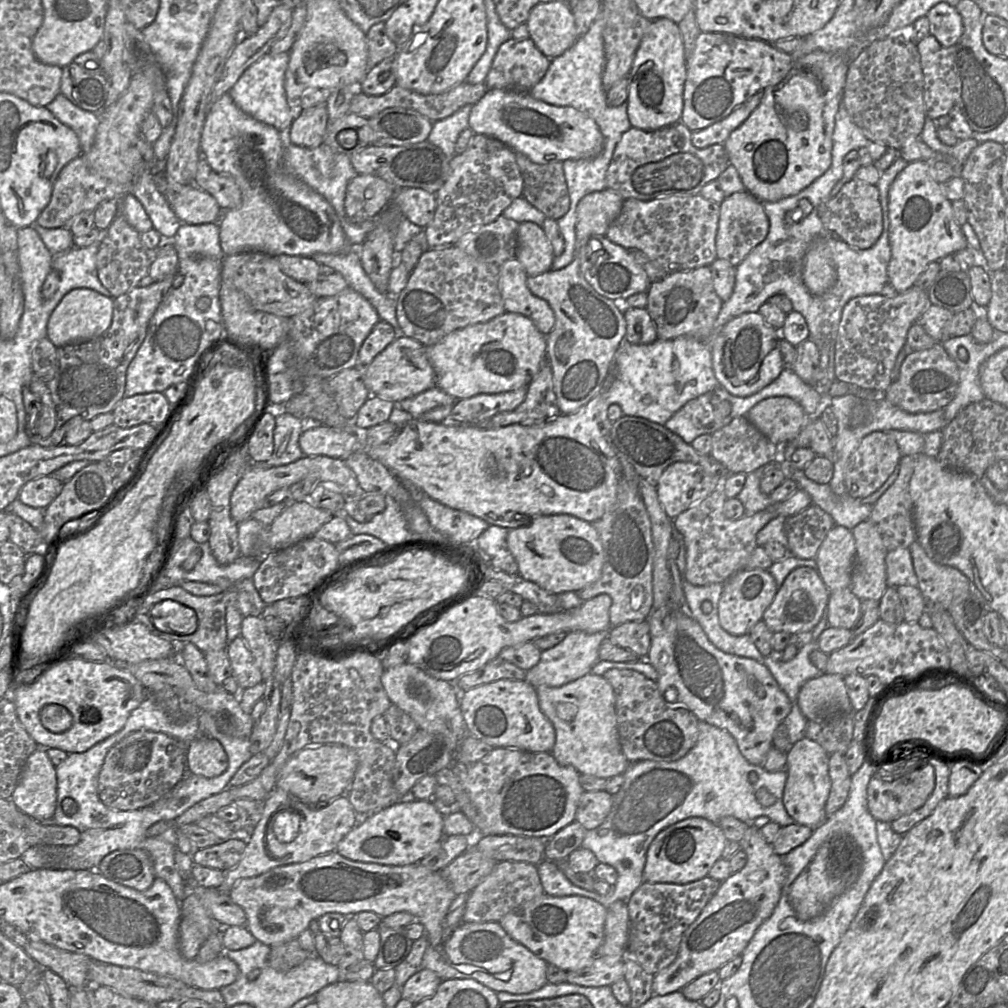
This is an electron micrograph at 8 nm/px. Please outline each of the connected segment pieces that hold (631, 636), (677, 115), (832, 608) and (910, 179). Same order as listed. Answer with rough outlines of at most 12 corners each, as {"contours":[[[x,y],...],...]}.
{"contours":[[[647,620],[611,627],[607,638],[646,660],[651,644]],[[653,20],[627,75],[633,127],[681,120],[680,29]],[[850,588],[828,600],[828,626],[851,629],[861,600]],[[927,161],[889,189],[888,283],[968,247]]]}

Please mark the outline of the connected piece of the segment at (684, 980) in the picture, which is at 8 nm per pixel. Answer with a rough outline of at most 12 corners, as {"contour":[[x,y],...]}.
{"contour":[[750,825],[747,855],[684,932],[654,995],[740,956],[787,874]]}

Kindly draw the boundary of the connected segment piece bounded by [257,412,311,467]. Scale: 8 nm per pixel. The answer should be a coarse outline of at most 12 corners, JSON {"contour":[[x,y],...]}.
{"contour":[[277,412],[274,450],[261,466],[287,465],[303,457],[301,433],[311,424]]}

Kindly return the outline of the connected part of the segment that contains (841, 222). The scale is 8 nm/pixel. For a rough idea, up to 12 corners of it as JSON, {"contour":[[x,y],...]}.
{"contour":[[857,178],[819,208],[828,232],[867,249],[879,239],[877,185]]}

